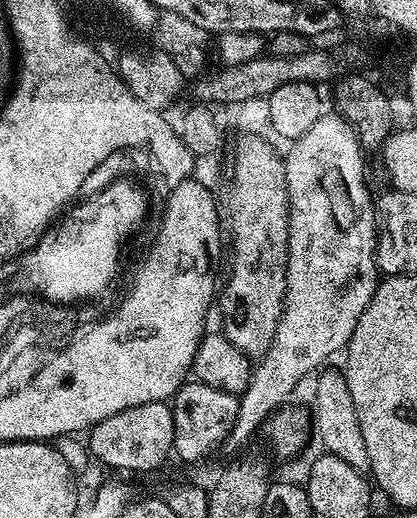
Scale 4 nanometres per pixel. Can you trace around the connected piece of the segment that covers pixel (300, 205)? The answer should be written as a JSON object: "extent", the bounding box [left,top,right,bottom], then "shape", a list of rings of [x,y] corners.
{"extent":[226,113,377,450],"shape":[[[324,113],[311,128],[290,143],[285,150],[283,168],[287,185],[287,297],[283,315],[279,317],[271,346],[254,363],[251,379],[243,393],[238,395],[239,411],[233,428],[227,433],[226,449],[239,450],[251,433],[258,431],[272,410],[281,406],[308,374],[314,375],[326,358],[346,347],[357,328],[357,320],[371,302],[377,285],[375,264],[375,207],[373,193],[363,175],[364,147],[359,145],[350,124],[338,113]]]}

